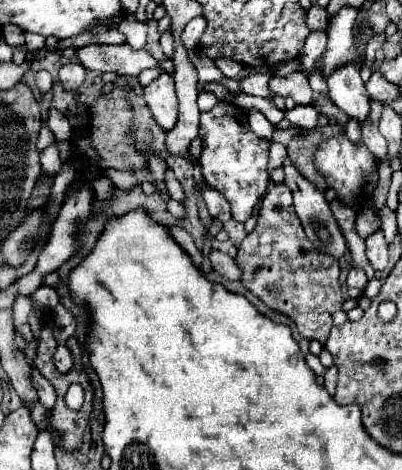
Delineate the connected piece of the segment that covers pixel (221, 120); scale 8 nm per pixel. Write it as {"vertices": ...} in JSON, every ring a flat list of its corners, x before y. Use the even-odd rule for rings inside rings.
{"vertices":[[222,105,214,107,212,111,200,113,198,137,202,139,202,153,198,157,198,163,202,167,206,183,228,199,232,217,244,223,250,217,256,201,266,193,268,187,268,145,252,133,246,111,232,105]]}

